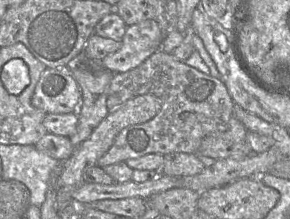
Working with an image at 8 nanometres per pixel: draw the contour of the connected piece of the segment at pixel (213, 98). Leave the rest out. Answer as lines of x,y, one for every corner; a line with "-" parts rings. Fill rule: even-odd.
161,49
149,56
138,67
127,72
114,73
107,96
107,107
109,111
117,109
128,100
144,94
153,94
161,99
162,106
160,111
154,118
145,123
124,128
107,153
98,160
96,166
104,168
108,165
126,162
129,159
139,158
151,153
164,156
175,152
198,154
201,142
205,136
228,129
229,120
235,105
227,87
221,80
185,64
171,53
166,53
-
185,112
189,112
191,118
184,121
182,114

